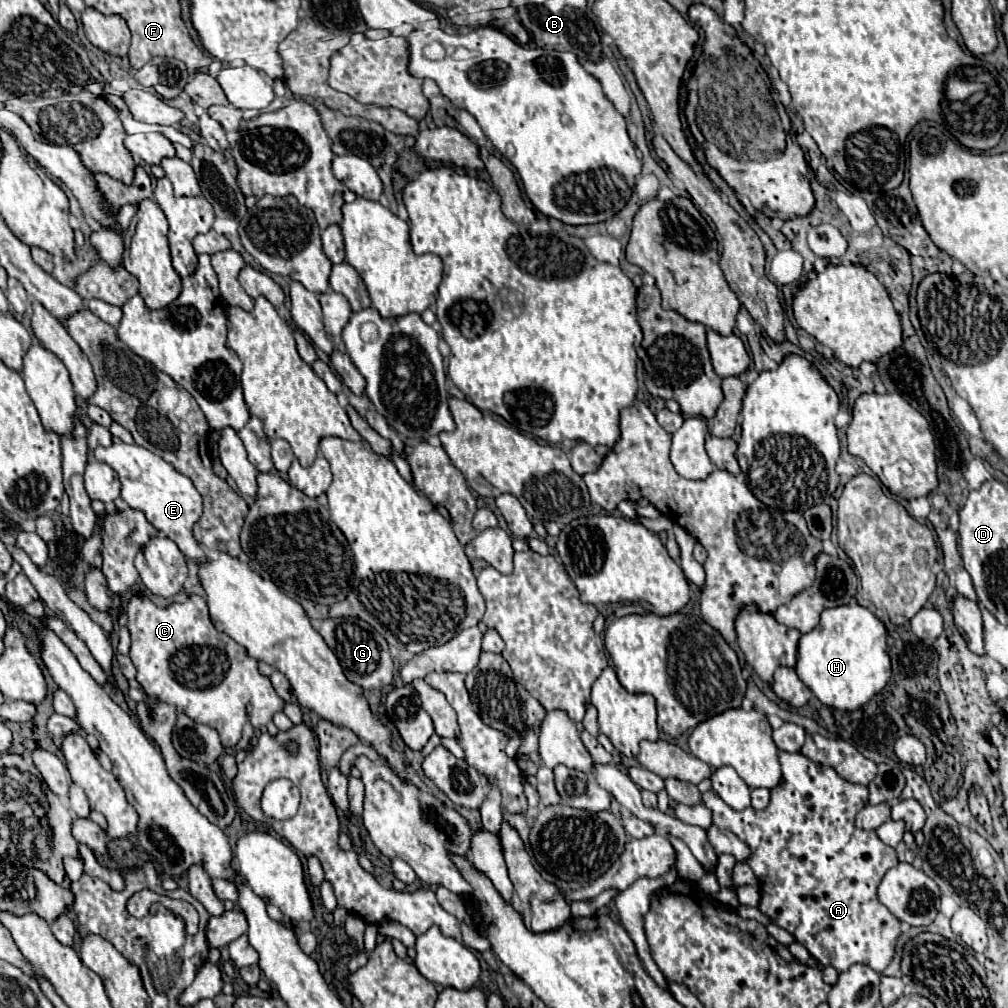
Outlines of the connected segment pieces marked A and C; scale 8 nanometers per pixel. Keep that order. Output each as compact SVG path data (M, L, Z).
M780 751L780 765L782 765L782 781L772 789L772 797L770 797L770 805L764 809L764 811L754 811L752 807L746 807L744 811L736 811L732 807L728 807L712 789L706 791L702 795L702 803L712 809L712 821L714 825L718 825L720 829L728 829L732 831L738 839L742 839L748 847L750 847L750 857L746 859L746 863L752 867L752 871L756 873L758 881L760 881L760 905L758 909L772 919L772 923L776 923L778 927L786 929L800 945L804 945L822 965L832 965L834 969L838 969L838 973L846 971L850 965L854 963L866 963L868 967L872 967L874 971L884 971L890 961L894 959L896 955L896 943L898 943L898 937L900 937L900 921L878 901L878 895L876 895L876 889L882 881L882 877L886 875L888 869L896 867L898 865L898 857L896 857L896 849L894 847L886 847L876 831L864 831L864 829L858 829L854 825L854 817L856 813L868 803L868 789L864 785L858 785L858 783L850 783L846 779L842 779L832 767L828 765L820 765L820 763L814 763L812 759L808 759L806 755L802 753L788 753L788 751Z
M134 591L126 611L128 611L126 627L132 637L130 659L138 669L136 679L146 691L146 695L174 705L178 711L186 713L196 723L214 727L220 733L224 747L238 743L242 727L246 723L250 723L252 727L264 727L276 711L282 711L284 701L276 695L274 687L270 685L270 679L258 673L258 661L250 659L244 647L240 647L236 641L232 641L230 637L222 637L214 629L208 617L206 601L200 595L188 595L184 603L174 601L164 609L152 603L150 597Z

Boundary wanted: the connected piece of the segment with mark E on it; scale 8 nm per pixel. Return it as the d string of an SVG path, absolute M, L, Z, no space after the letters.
M114 443L110 447L96 447L94 449L96 461L108 463L120 477L122 483L122 501L128 503L132 509L138 509L146 515L146 519L166 537L176 541L178 549L186 559L192 559L194 563L202 565L208 561L208 555L202 551L200 543L194 537L194 525L198 523L202 515L202 497L198 495L196 487L192 485L186 475L178 473L170 463L166 463L162 457L146 451L138 445L126 445L126 443Z

